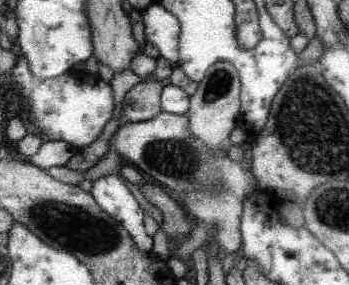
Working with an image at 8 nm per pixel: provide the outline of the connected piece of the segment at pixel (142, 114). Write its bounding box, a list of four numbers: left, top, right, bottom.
[124,79,165,122]

